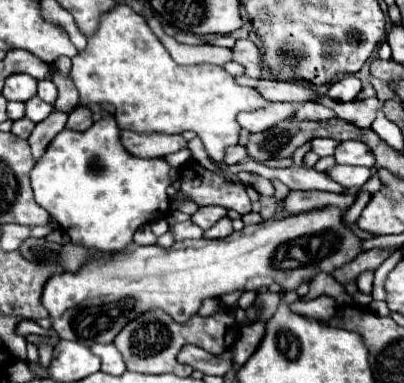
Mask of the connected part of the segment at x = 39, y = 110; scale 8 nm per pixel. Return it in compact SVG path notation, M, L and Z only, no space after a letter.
M32 97L32 99L28 99L24 105L26 105L26 115L28 115L28 119L32 119L34 123L44 121L44 119L48 117L48 113L52 111L52 105L44 103L40 97Z

